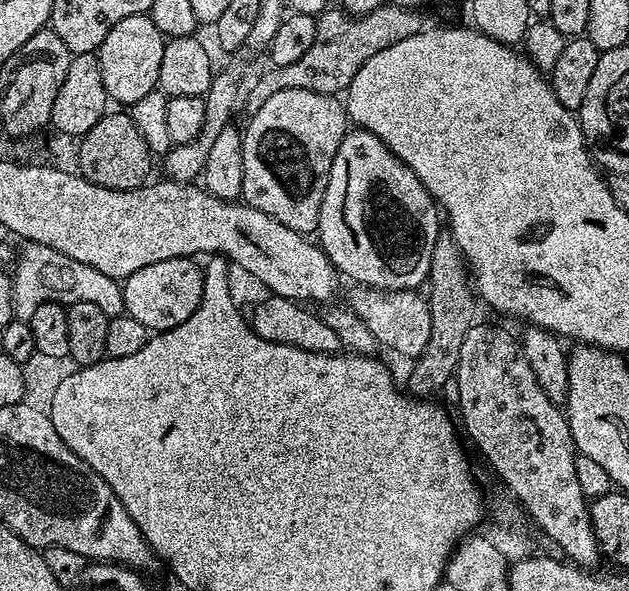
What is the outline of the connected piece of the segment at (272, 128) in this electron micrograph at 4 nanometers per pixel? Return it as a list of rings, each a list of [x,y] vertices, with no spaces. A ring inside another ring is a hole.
[[[289,88],[281,92],[273,92],[257,113],[250,115],[251,123],[243,130],[243,163],[245,164],[245,180],[243,181],[242,201],[248,206],[265,212],[265,216],[273,216],[277,224],[285,224],[285,228],[293,228],[293,232],[311,236],[319,229],[319,213],[321,200],[325,196],[325,188],[329,180],[329,168],[333,164],[333,156],[349,129],[349,119],[344,103],[334,94],[309,92],[301,88]]]

